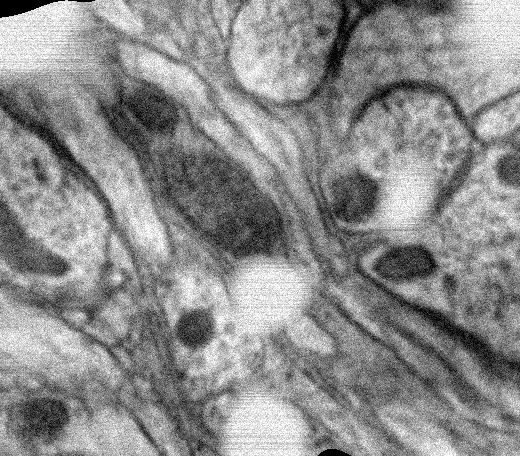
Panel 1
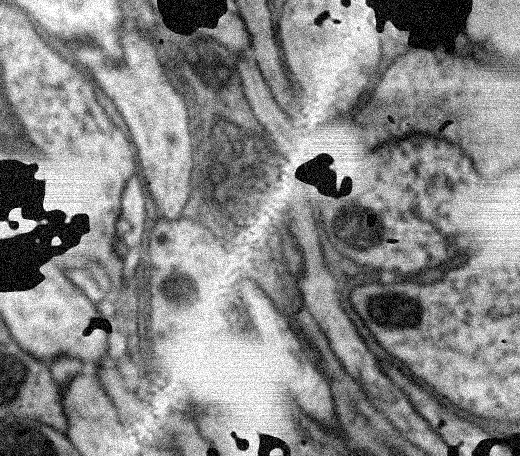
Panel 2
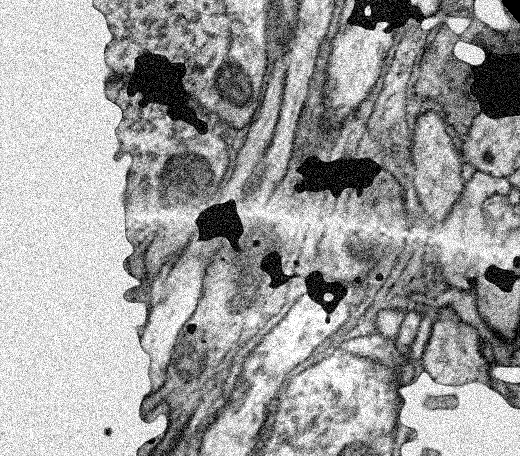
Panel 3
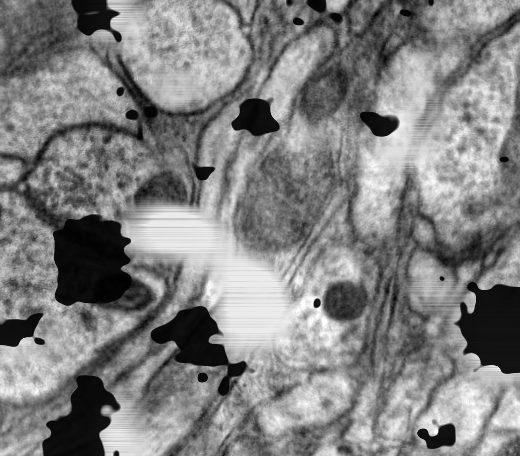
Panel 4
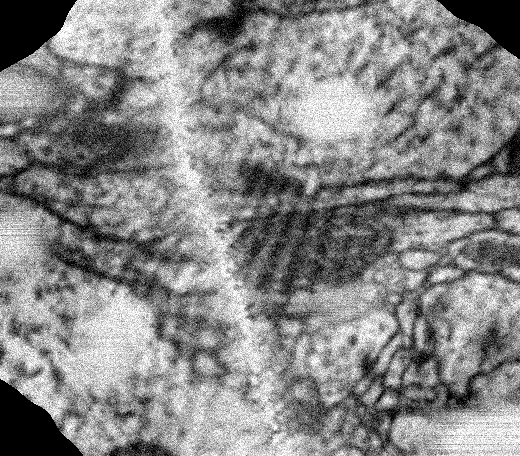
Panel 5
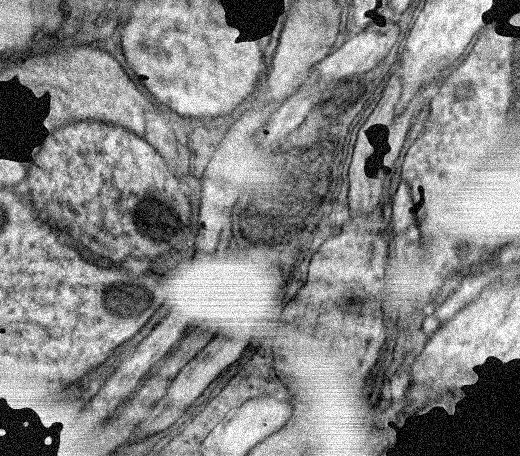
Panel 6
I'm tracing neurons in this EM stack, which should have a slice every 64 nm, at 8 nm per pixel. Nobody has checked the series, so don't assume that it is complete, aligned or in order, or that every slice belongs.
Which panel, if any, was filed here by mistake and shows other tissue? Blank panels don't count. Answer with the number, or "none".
5

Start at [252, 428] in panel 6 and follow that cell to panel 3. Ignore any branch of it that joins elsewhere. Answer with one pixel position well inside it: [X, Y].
[438, 181]

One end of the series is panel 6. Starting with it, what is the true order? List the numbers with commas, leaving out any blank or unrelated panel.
6, 2, 1, 4, 3

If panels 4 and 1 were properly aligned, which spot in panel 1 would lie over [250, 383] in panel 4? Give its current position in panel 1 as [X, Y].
[290, 377]

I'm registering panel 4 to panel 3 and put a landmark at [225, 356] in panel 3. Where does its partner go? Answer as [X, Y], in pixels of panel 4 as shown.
[349, 124]

